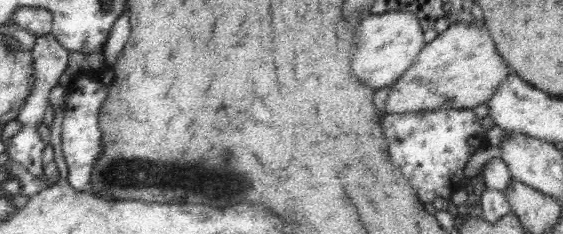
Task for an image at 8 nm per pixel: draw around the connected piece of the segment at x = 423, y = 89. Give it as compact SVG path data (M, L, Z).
M455 23L425 44L417 62L394 81L385 113L428 112L443 107L471 109L489 101L511 74L512 70L499 56L486 25Z

